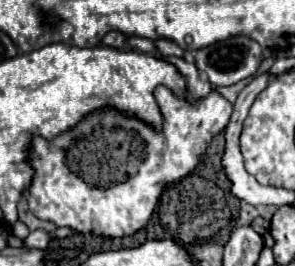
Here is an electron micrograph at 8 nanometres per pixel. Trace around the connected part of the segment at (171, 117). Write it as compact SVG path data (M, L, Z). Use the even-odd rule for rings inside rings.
M158 87L156 99L164 115L162 133L152 133L150 125L134 117L126 117L112 109L102 109L86 115L74 129L58 135L52 141L36 137L30 149L30 161L34 167L28 197L30 211L40 219L54 221L56 227L72 227L80 233L104 237L124 237L142 229L160 199L162 187L186 177L198 165L198 155L204 153L212 137L228 125L232 113L232 103L228 103L218 91L212 91L202 101L186 101L174 97L170 89Z

